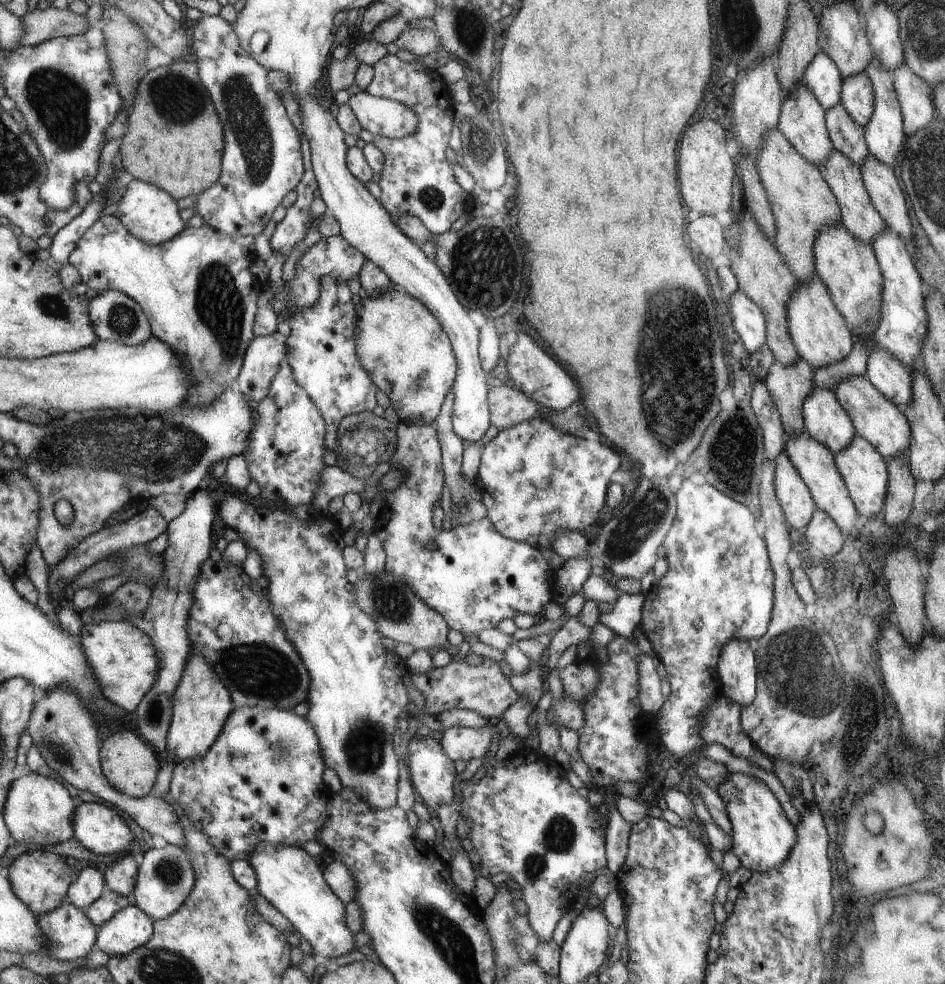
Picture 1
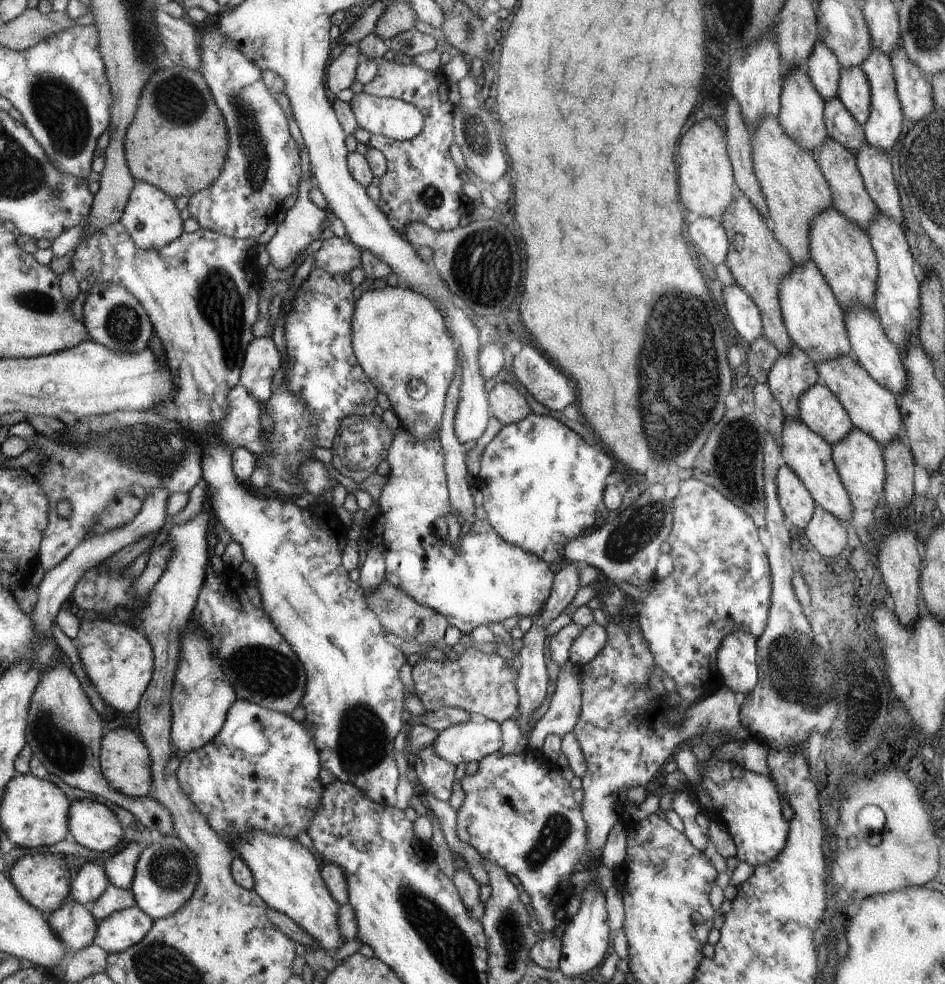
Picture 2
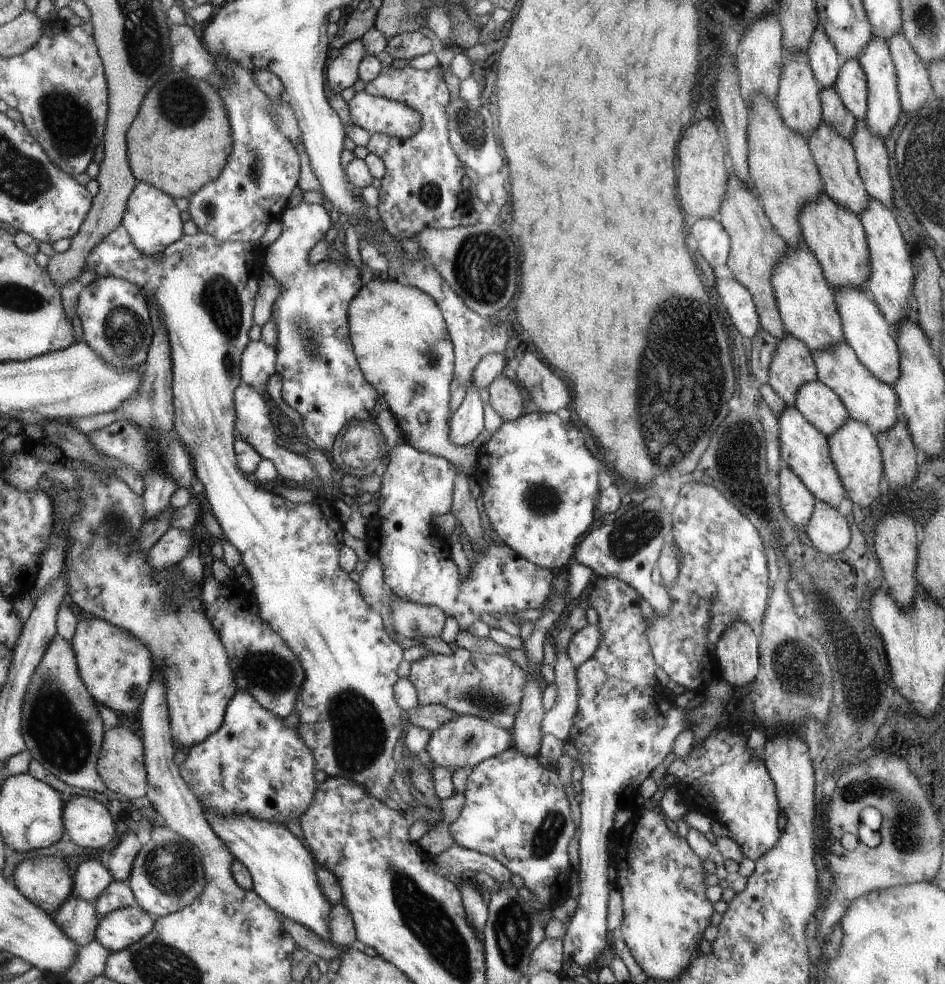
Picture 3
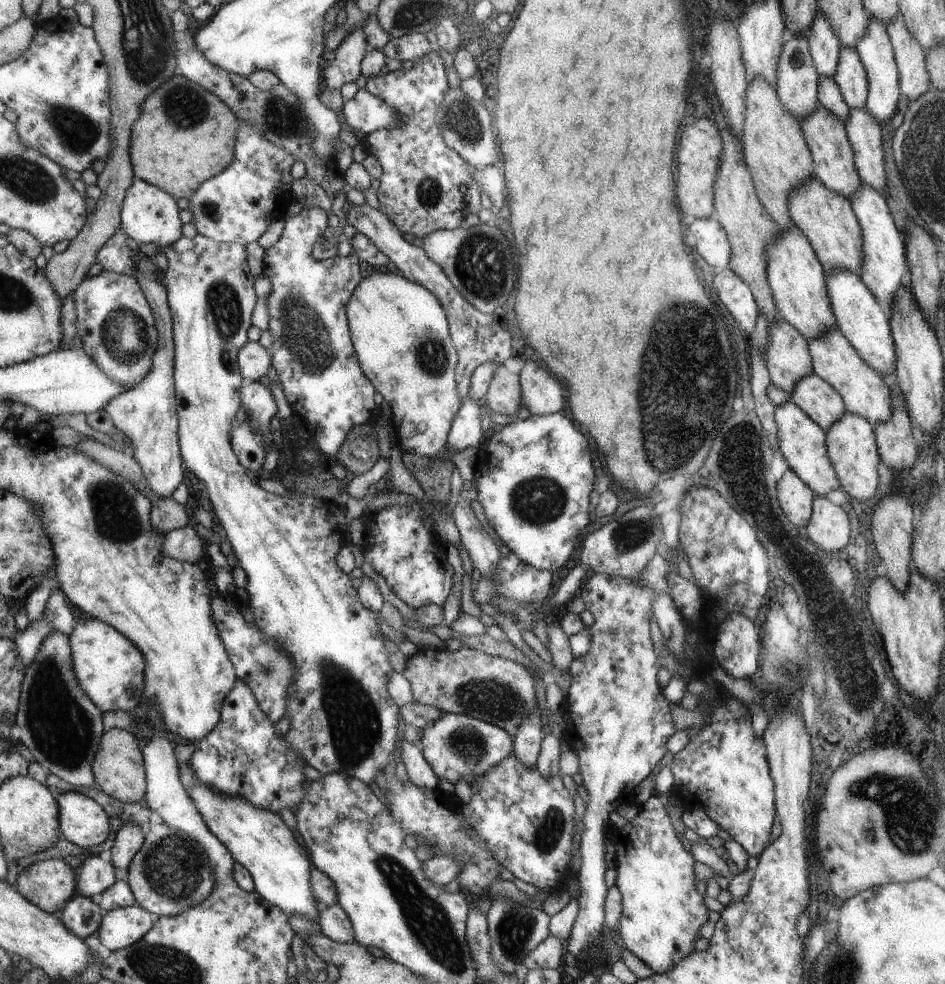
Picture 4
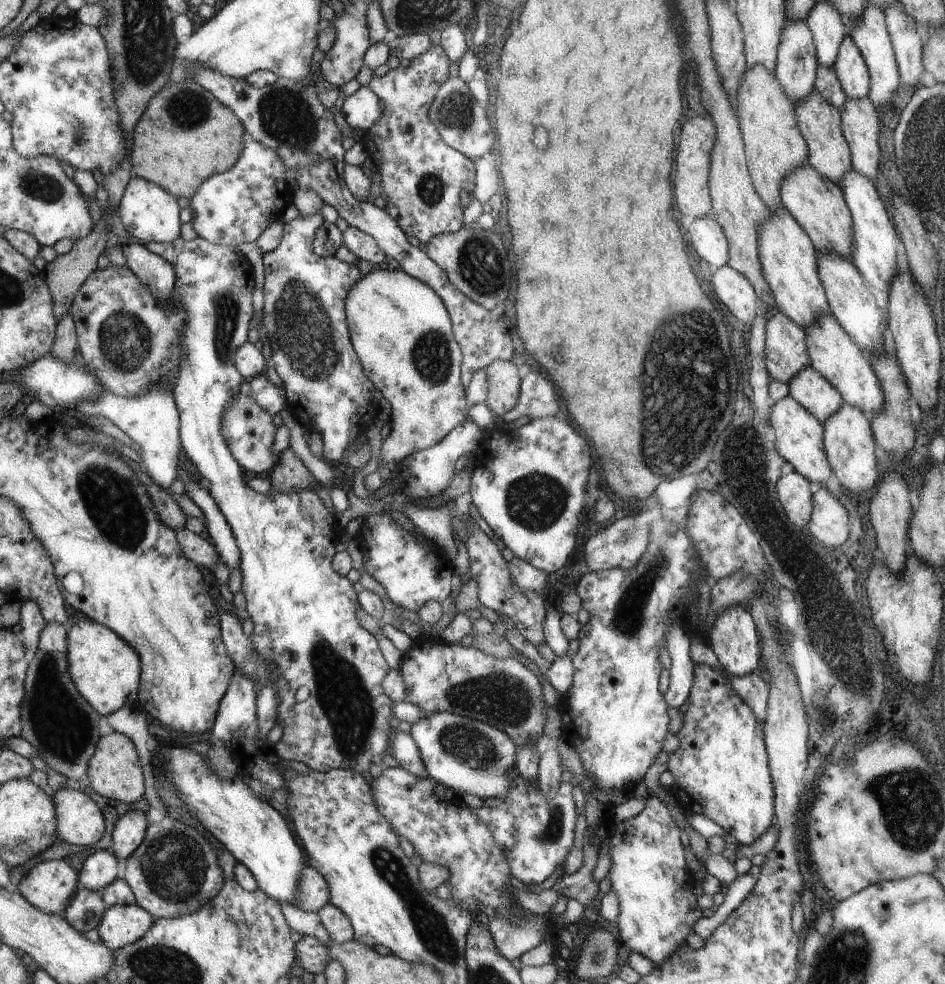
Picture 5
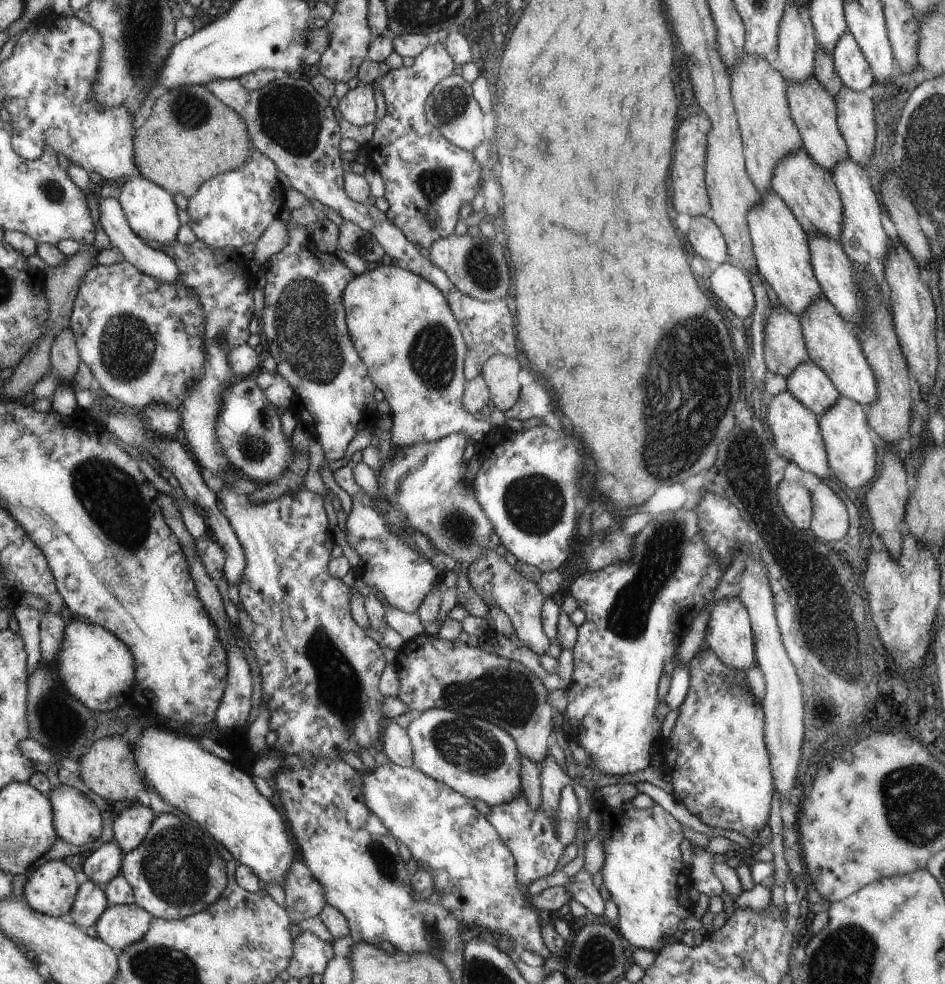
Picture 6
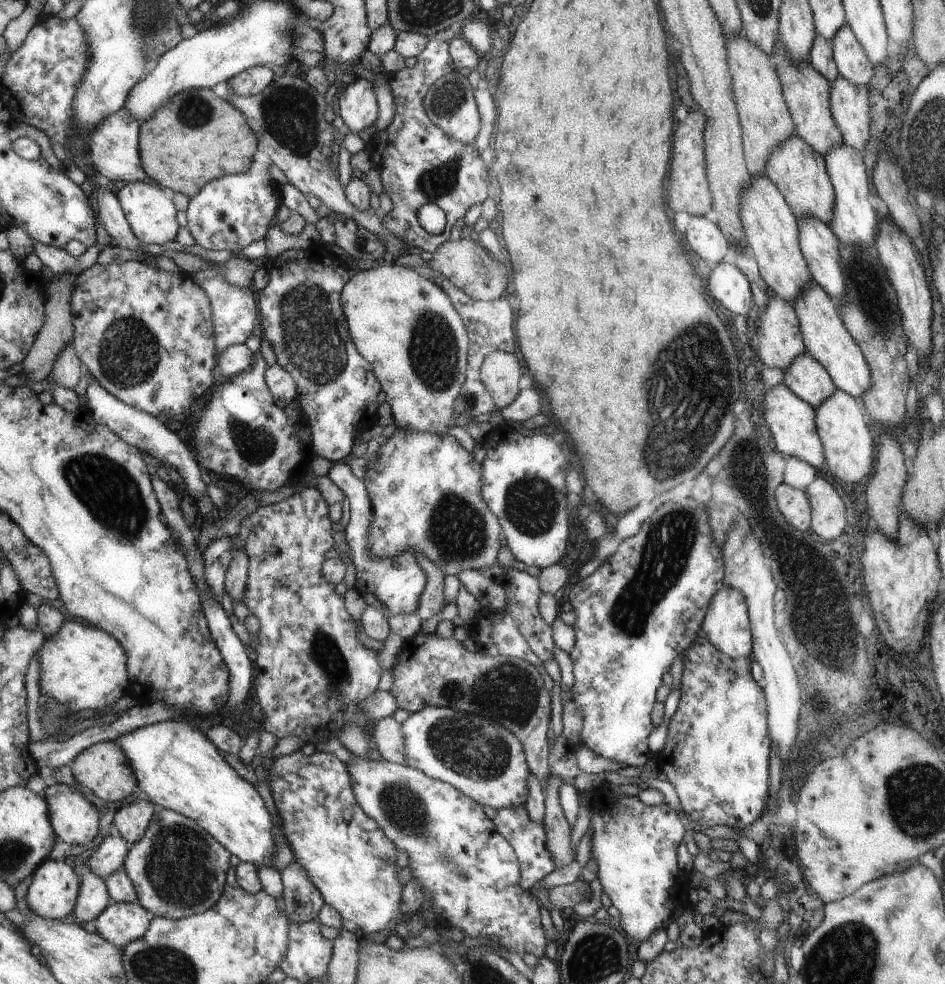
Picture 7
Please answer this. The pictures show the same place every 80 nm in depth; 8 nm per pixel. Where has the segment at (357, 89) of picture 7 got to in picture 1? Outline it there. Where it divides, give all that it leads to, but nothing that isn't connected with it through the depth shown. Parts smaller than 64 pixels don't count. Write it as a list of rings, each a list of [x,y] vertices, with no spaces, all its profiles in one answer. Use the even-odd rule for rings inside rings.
[[[363,90],[346,103],[360,128],[373,136],[400,139],[416,131],[417,115],[405,104]]]

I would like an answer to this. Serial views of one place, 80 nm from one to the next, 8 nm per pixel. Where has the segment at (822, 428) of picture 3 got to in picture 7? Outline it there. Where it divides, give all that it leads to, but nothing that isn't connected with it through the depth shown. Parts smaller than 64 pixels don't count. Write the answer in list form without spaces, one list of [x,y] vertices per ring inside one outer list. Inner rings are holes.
[[[807,352],[795,356],[784,368],[782,383],[813,408],[836,389],[830,374]]]

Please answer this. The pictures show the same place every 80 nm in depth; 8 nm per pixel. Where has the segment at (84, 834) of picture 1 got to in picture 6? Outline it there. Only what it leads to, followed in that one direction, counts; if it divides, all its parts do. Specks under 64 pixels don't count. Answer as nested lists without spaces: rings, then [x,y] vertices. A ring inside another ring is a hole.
[[[59,785],[49,796],[54,806],[54,825],[58,836],[72,845],[96,842],[102,836],[102,812],[75,786]]]

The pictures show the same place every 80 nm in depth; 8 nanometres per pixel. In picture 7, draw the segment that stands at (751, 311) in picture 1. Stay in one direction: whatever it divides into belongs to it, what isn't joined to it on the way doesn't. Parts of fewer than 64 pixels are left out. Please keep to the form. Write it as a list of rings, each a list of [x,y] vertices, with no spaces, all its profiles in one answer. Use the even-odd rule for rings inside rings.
[[[719,261],[711,269],[707,280],[709,294],[719,300],[724,308],[732,315],[746,317],[753,306],[753,293],[750,291],[750,281],[735,265]]]

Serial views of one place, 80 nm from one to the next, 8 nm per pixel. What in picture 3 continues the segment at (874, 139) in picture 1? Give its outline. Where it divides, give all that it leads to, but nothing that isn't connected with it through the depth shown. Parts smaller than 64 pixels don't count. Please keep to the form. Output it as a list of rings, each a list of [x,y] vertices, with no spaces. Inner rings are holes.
[[[871,36],[863,52],[856,58],[866,73],[866,115],[865,122],[868,129],[882,139],[889,135],[891,128],[897,122],[897,112],[901,110],[901,100],[898,95],[897,72],[890,56],[888,41]]]

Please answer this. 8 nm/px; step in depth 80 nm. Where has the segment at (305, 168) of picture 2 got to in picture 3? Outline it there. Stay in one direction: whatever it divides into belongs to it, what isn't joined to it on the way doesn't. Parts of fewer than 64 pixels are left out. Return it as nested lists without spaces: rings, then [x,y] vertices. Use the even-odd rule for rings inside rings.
[[[301,201],[297,206],[284,211],[282,219],[279,222],[281,224],[281,234],[279,234],[269,246],[263,248],[261,253],[261,257],[265,260],[262,269],[277,282],[277,286],[279,287],[277,298],[275,298],[275,302],[273,302],[271,308],[273,322],[275,323],[275,331],[277,332],[277,342],[274,346],[274,350],[277,352],[275,358],[275,372],[278,372],[282,378],[283,385],[281,388],[281,398],[285,401],[287,406],[301,415],[303,434],[307,439],[311,440],[317,448],[321,448],[321,452],[329,455],[332,450],[333,441],[335,440],[335,434],[342,432],[352,419],[365,420],[372,418],[369,414],[371,414],[371,408],[373,408],[373,404],[376,402],[375,398],[377,398],[377,394],[375,394],[375,390],[373,390],[374,385],[366,380],[366,377],[363,376],[363,373],[358,368],[358,360],[354,356],[353,345],[351,344],[349,336],[349,314],[347,313],[347,308],[350,307],[351,300],[354,299],[357,290],[359,290],[359,286],[361,286],[361,282],[359,282],[360,274],[357,272],[357,268],[349,262],[350,260],[345,260],[345,266],[335,266],[335,264],[329,262],[329,268],[315,268],[315,266],[307,262],[308,252],[319,240],[324,238],[327,230],[333,226],[330,223],[328,213],[325,212],[321,205],[307,204]]]

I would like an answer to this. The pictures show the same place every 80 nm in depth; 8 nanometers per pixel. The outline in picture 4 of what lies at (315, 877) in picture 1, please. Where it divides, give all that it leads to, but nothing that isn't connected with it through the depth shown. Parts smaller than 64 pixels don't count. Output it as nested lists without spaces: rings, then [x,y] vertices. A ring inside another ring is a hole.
[[[189,760],[182,762],[180,768],[183,784],[211,832],[230,848],[234,862],[249,870],[254,881],[254,891],[267,903],[280,908],[287,915],[301,915],[304,919],[316,923],[321,907],[311,890],[311,864],[307,852],[295,842],[293,832],[283,824],[279,814],[256,807],[239,795],[229,795],[202,783]]]

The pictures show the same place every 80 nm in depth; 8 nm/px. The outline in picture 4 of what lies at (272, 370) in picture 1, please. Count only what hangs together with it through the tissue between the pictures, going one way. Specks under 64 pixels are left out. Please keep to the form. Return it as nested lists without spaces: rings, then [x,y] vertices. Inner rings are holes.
[[[247,342],[238,352],[238,367],[245,381],[264,381],[271,357],[269,349],[257,342]]]

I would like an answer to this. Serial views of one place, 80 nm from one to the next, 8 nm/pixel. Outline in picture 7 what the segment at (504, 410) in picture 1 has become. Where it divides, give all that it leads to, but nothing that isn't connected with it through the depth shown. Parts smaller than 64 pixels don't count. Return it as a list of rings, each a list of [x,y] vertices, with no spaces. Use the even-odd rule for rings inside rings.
[[[495,351],[483,359],[476,379],[492,396],[496,410],[506,407],[518,395],[519,370],[511,353]]]

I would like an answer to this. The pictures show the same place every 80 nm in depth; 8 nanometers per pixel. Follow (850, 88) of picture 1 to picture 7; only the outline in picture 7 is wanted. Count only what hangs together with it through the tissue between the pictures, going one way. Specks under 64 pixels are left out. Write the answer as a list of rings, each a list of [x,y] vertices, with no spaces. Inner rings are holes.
[[[845,22],[833,35],[832,57],[839,75],[851,84],[866,85],[874,74],[874,65],[866,55],[858,37]]]

